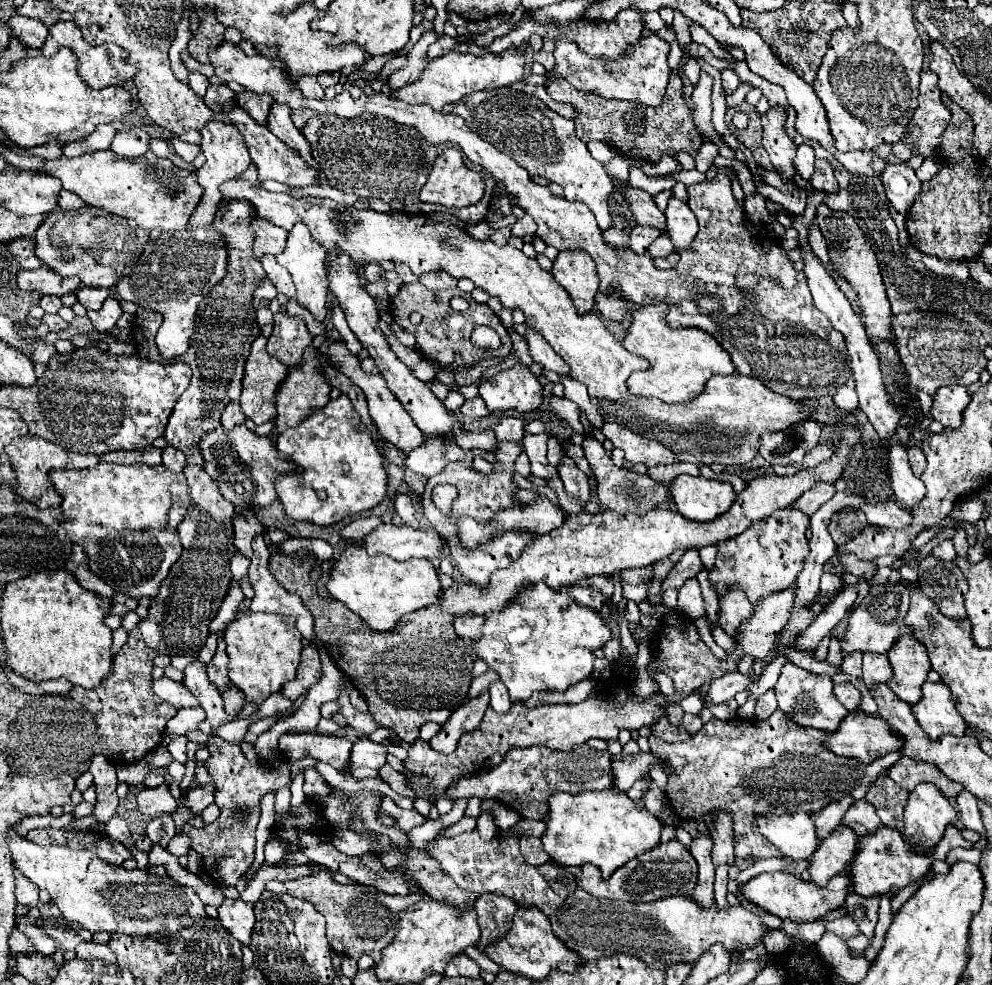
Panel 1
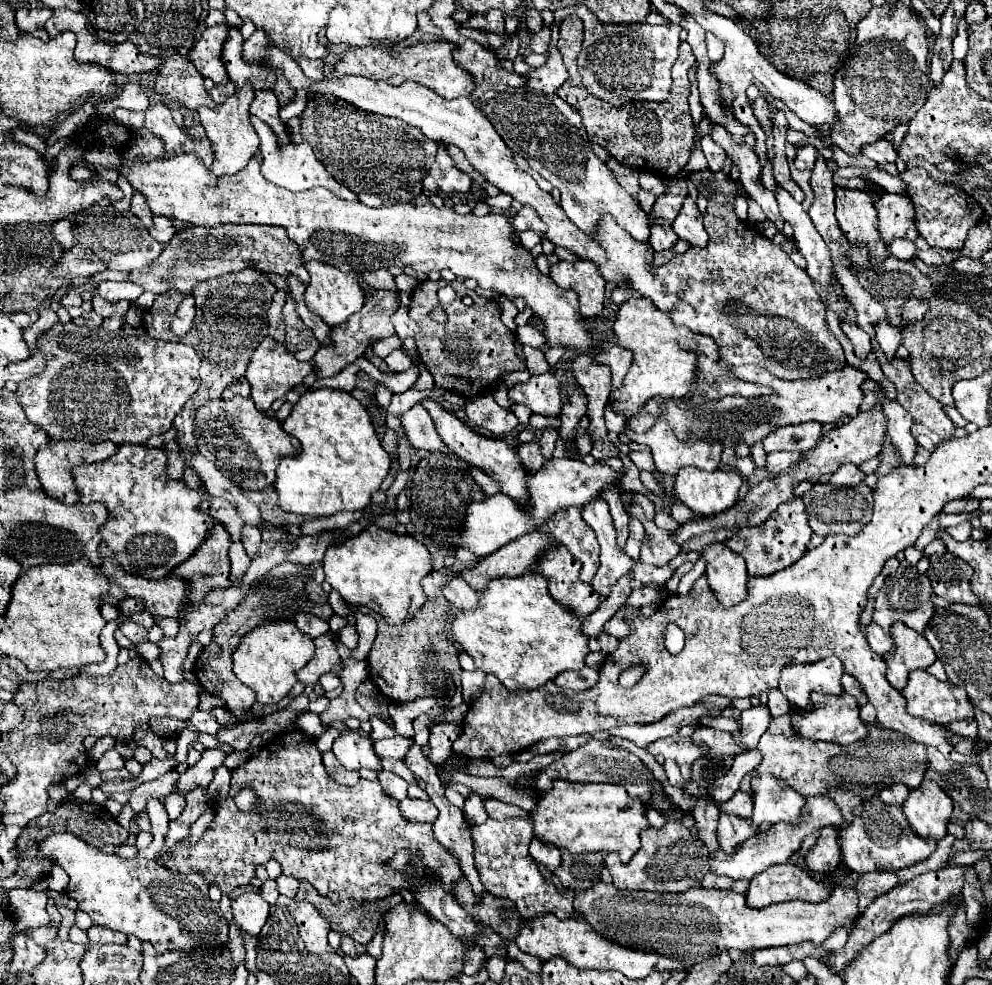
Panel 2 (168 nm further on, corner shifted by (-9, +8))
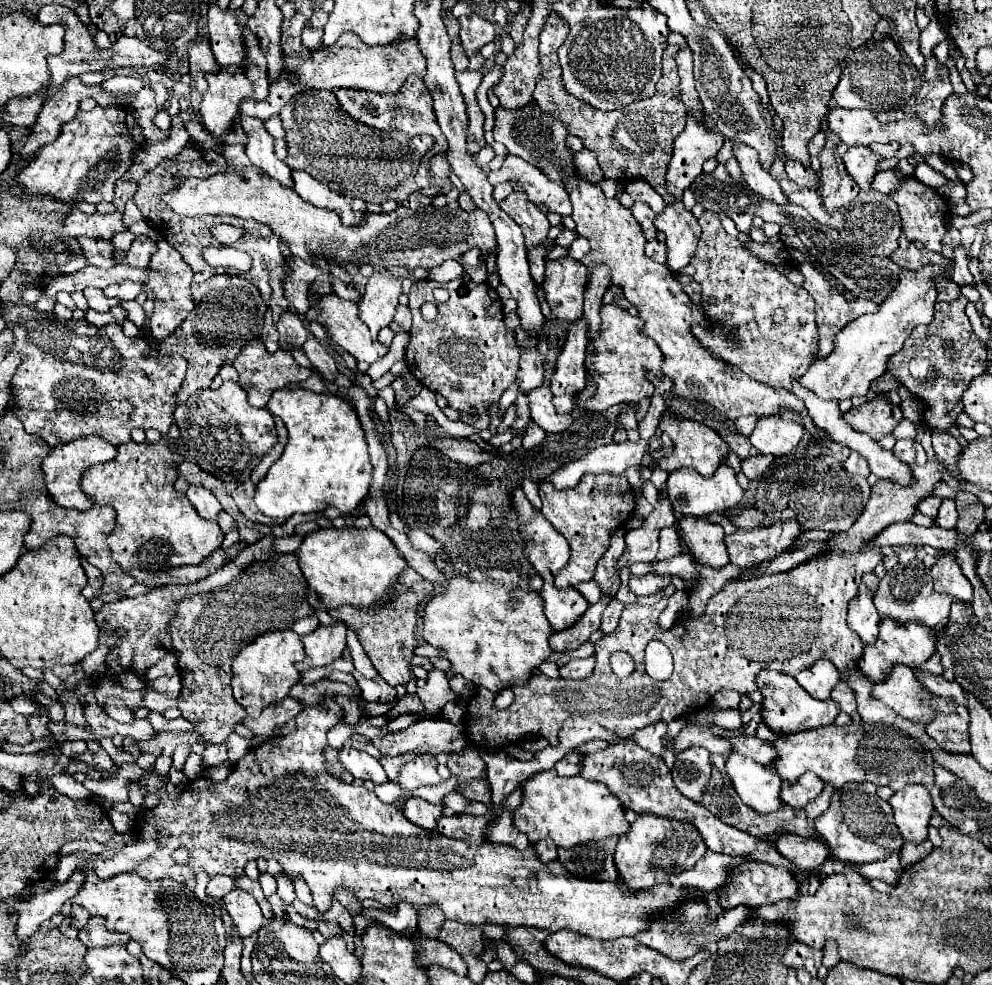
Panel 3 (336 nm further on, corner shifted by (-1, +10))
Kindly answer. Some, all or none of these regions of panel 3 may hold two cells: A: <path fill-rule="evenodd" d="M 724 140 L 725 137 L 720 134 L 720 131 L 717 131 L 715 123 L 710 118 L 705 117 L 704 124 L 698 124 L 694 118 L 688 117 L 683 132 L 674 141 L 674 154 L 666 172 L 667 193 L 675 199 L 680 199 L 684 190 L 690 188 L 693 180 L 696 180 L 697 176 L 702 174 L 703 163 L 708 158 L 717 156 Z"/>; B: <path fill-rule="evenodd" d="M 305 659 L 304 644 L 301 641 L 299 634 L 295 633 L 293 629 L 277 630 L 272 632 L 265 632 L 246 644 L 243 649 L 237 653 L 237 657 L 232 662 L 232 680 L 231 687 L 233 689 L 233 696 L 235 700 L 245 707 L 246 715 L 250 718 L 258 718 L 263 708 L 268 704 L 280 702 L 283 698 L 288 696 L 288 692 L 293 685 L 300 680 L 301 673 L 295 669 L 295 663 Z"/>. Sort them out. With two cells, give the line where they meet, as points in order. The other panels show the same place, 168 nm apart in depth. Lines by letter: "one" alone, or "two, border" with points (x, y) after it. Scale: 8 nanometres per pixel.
A: one
B: one

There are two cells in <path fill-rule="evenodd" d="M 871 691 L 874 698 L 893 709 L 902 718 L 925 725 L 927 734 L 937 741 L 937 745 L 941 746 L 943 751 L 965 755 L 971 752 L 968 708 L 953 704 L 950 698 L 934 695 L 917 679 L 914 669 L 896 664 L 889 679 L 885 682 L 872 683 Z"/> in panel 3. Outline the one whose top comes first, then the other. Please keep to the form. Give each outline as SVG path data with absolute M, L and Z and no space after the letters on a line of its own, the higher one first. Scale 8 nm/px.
M896 664L889 679L872 683L871 691L874 698L906 720L924 725L937 716L937 709L929 703L934 693L917 679L914 669L909 666Z
M933 695L929 703L938 713L928 724L924 724L927 734L949 754L969 754L971 745L968 708L953 704L950 698L936 695Z

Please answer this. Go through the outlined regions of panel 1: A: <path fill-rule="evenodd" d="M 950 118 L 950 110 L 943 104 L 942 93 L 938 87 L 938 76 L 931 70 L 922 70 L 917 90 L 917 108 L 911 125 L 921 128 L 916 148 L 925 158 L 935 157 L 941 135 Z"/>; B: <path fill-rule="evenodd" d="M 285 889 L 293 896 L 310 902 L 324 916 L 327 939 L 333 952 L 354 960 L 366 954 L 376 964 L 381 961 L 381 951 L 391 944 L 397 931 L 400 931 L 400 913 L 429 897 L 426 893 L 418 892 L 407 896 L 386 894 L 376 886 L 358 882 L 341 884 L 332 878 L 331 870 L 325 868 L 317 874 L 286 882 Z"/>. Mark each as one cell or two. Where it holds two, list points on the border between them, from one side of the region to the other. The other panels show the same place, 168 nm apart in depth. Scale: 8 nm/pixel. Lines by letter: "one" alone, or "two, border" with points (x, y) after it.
A: one
B: one

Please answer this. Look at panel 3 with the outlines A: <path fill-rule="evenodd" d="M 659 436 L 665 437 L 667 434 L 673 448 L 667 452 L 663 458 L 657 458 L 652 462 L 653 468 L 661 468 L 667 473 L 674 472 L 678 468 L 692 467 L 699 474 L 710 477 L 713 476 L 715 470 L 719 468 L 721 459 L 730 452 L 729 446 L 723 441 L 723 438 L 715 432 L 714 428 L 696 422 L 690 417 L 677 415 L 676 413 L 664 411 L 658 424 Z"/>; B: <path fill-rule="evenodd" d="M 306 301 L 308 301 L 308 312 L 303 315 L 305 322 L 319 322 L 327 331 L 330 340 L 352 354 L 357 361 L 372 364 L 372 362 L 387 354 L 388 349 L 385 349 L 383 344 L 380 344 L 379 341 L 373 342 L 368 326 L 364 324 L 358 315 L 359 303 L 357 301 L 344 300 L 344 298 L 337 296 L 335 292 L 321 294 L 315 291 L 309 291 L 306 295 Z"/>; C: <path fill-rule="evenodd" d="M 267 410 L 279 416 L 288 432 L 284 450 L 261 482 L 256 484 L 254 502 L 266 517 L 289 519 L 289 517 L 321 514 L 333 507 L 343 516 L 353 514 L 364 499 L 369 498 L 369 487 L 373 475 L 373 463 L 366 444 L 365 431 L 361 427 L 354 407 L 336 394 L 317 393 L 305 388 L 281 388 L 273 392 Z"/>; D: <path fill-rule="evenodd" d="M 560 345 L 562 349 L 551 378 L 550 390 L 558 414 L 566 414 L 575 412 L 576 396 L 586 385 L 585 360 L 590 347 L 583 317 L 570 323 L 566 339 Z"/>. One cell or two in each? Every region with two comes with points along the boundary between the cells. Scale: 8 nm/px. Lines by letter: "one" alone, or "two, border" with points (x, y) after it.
A: one
B: one
C: one
D: one

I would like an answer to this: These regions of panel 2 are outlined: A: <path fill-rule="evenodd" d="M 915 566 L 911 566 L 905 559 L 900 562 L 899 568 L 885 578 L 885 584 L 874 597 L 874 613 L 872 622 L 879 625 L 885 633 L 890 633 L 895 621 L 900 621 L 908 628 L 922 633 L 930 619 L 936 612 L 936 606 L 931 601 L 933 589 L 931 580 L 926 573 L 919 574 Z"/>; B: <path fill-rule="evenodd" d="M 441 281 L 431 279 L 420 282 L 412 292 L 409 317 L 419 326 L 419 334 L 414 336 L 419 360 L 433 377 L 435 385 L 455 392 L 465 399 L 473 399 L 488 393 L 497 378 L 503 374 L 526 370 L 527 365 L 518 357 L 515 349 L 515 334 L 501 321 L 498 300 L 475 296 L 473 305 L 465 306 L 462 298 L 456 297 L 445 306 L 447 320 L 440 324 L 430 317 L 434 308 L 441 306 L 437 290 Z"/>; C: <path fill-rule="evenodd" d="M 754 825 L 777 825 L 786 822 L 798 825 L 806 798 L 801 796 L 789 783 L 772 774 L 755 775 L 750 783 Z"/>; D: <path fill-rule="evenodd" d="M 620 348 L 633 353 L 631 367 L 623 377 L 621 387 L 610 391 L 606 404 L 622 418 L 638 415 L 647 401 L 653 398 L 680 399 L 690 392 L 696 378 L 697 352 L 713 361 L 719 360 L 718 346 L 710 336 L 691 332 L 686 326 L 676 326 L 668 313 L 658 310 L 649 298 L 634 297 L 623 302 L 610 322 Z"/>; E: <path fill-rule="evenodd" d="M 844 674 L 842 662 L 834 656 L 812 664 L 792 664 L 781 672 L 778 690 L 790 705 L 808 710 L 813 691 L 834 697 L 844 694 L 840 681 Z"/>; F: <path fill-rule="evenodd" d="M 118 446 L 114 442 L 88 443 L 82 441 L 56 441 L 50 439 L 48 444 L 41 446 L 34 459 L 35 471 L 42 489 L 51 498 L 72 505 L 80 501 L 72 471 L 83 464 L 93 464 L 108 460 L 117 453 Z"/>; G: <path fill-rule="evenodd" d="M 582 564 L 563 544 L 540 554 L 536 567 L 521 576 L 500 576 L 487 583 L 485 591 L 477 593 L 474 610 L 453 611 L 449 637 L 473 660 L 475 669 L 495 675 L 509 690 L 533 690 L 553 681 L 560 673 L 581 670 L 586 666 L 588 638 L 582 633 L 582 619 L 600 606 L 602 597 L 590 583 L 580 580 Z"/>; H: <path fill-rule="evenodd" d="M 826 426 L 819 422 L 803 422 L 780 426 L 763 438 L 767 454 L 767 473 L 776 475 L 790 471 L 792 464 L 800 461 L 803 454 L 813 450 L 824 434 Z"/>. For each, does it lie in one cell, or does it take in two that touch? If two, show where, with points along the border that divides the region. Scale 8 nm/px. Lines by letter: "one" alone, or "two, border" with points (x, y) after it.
A: one
B: one
C: one
D: one
E: one
F: one
G: two, border (534, 568), (546, 580), (548, 593), (551, 597), (581, 619)
H: two, border (768, 453), (786, 450), (802, 454)

